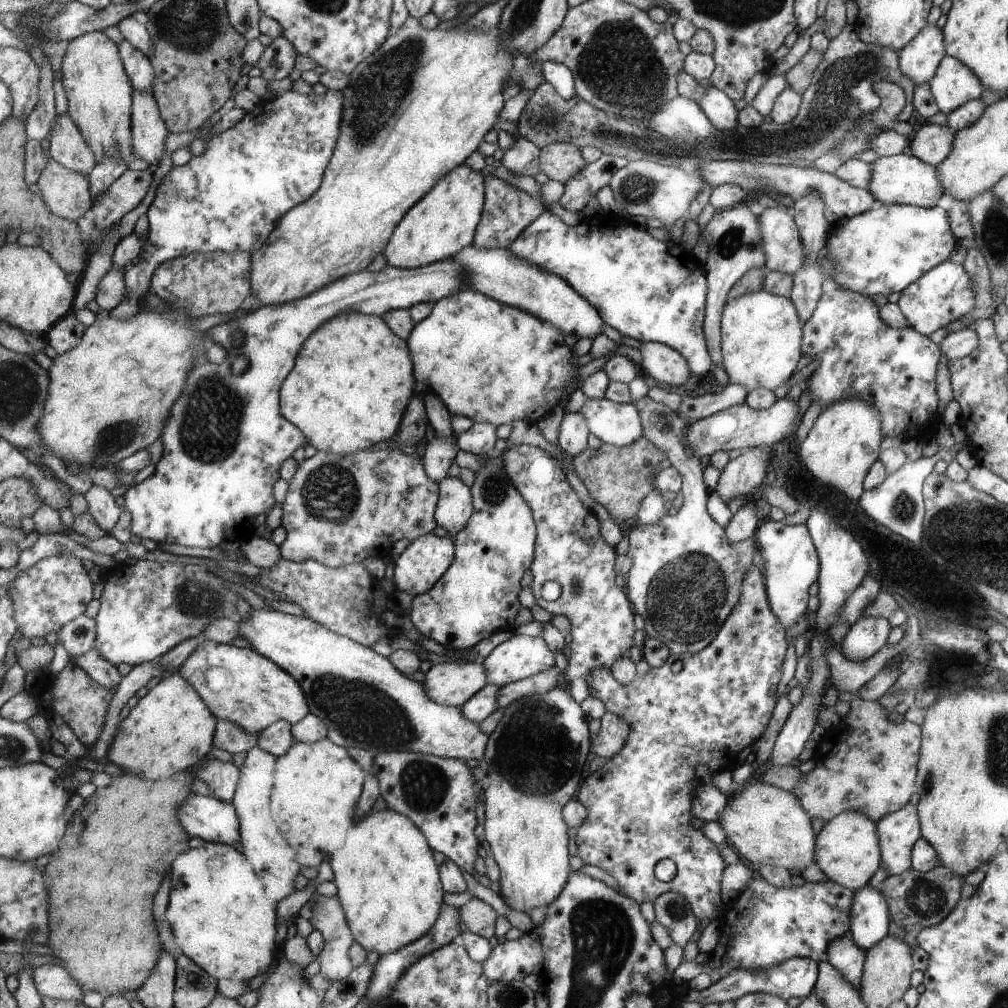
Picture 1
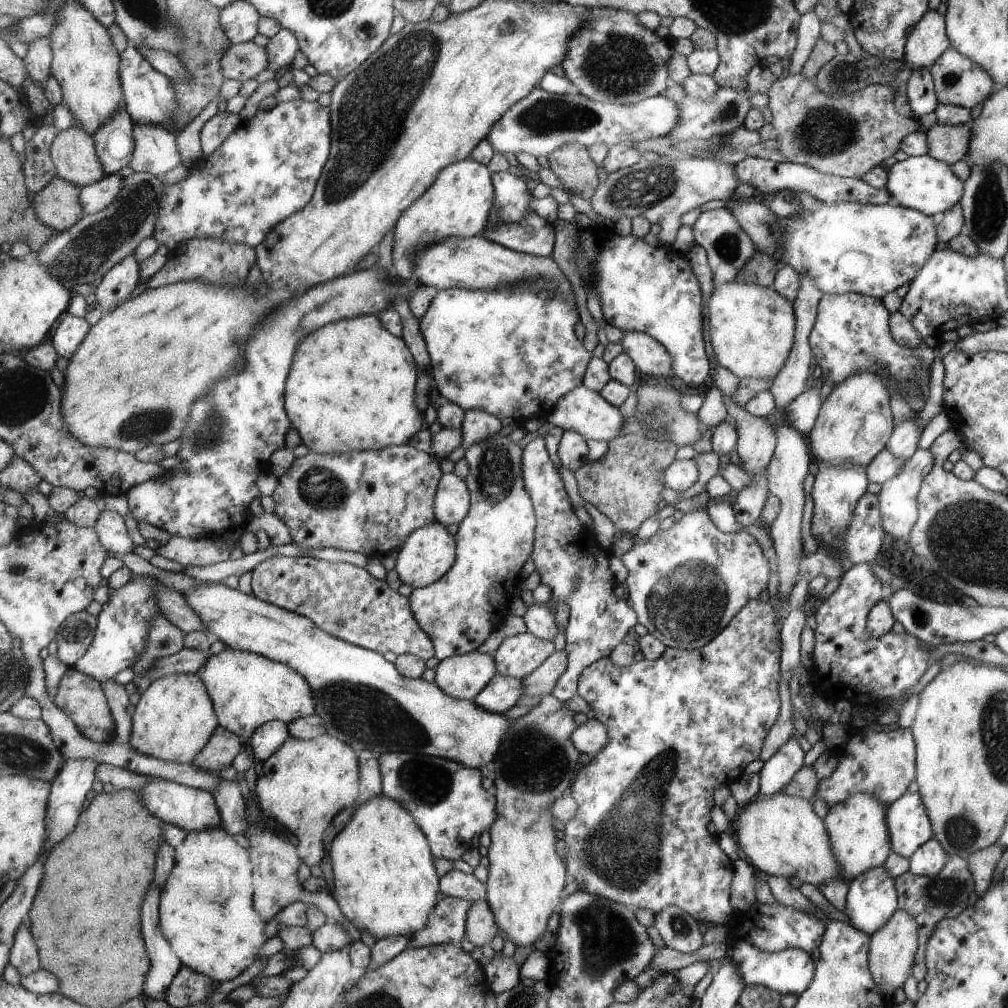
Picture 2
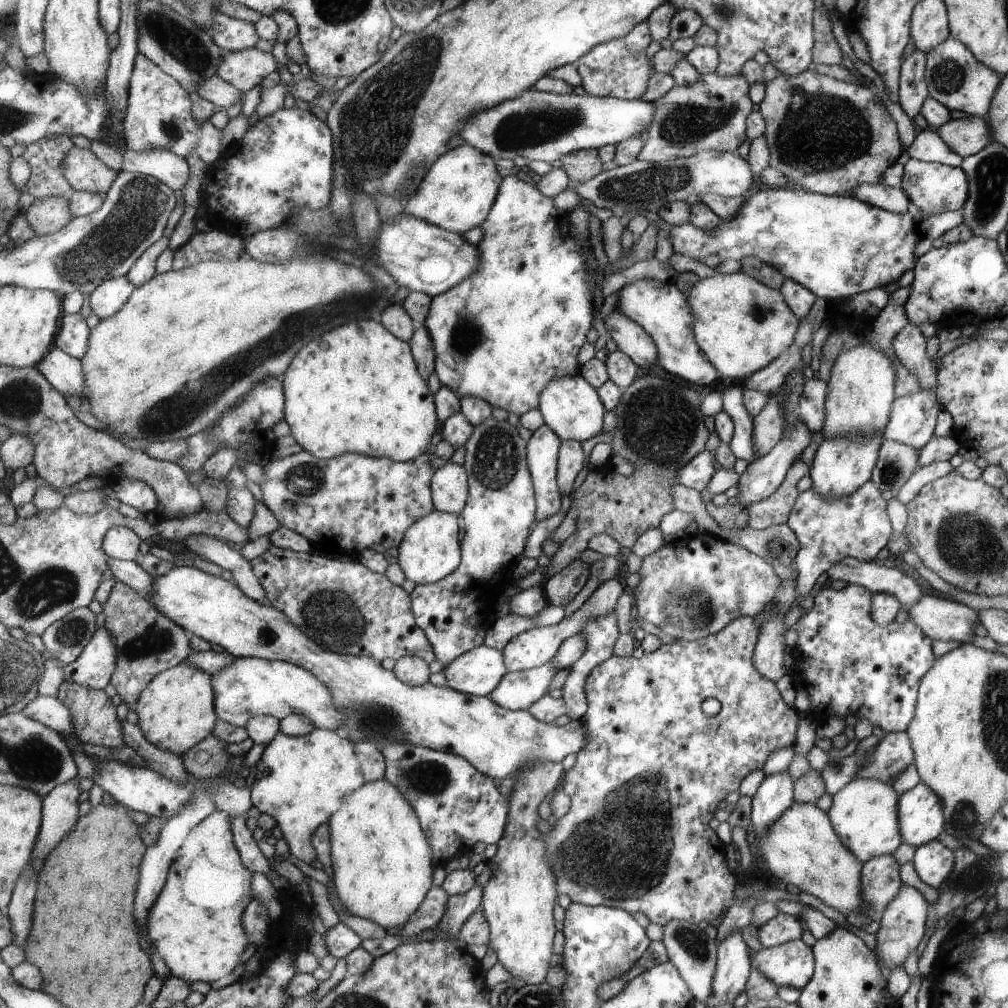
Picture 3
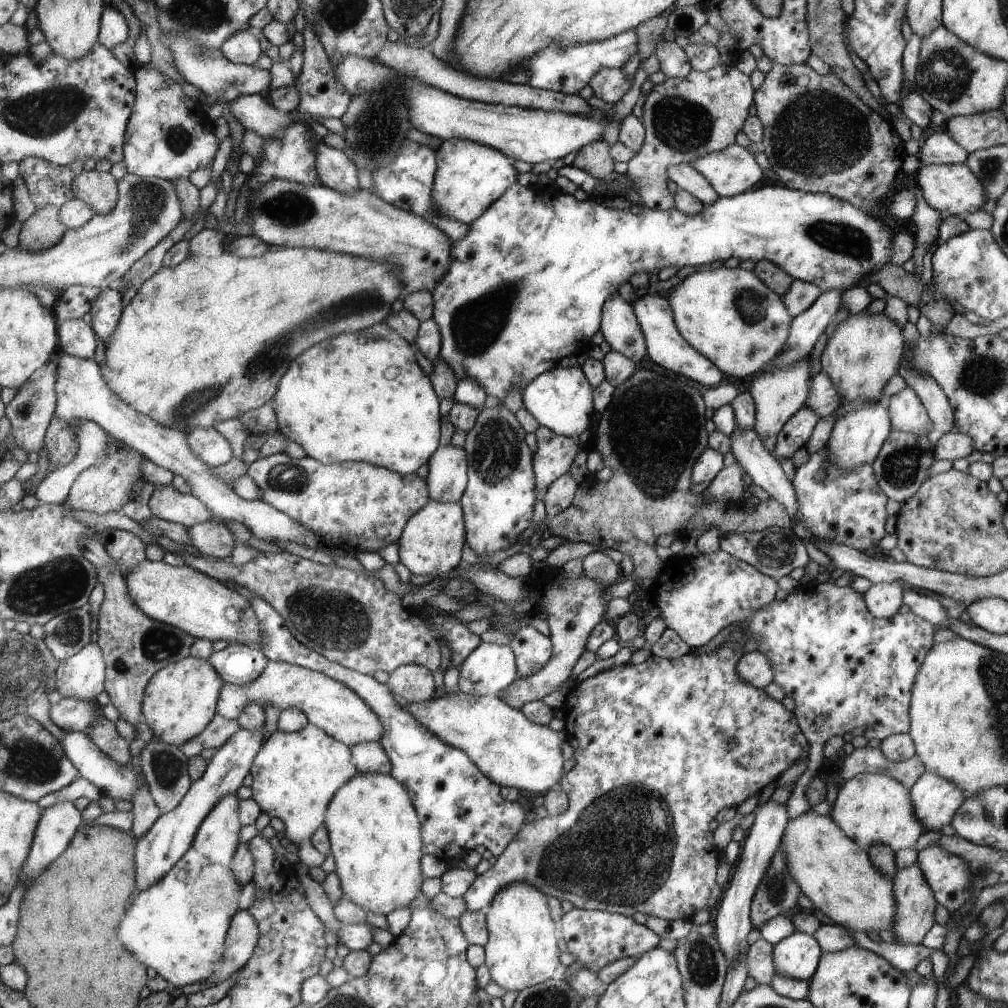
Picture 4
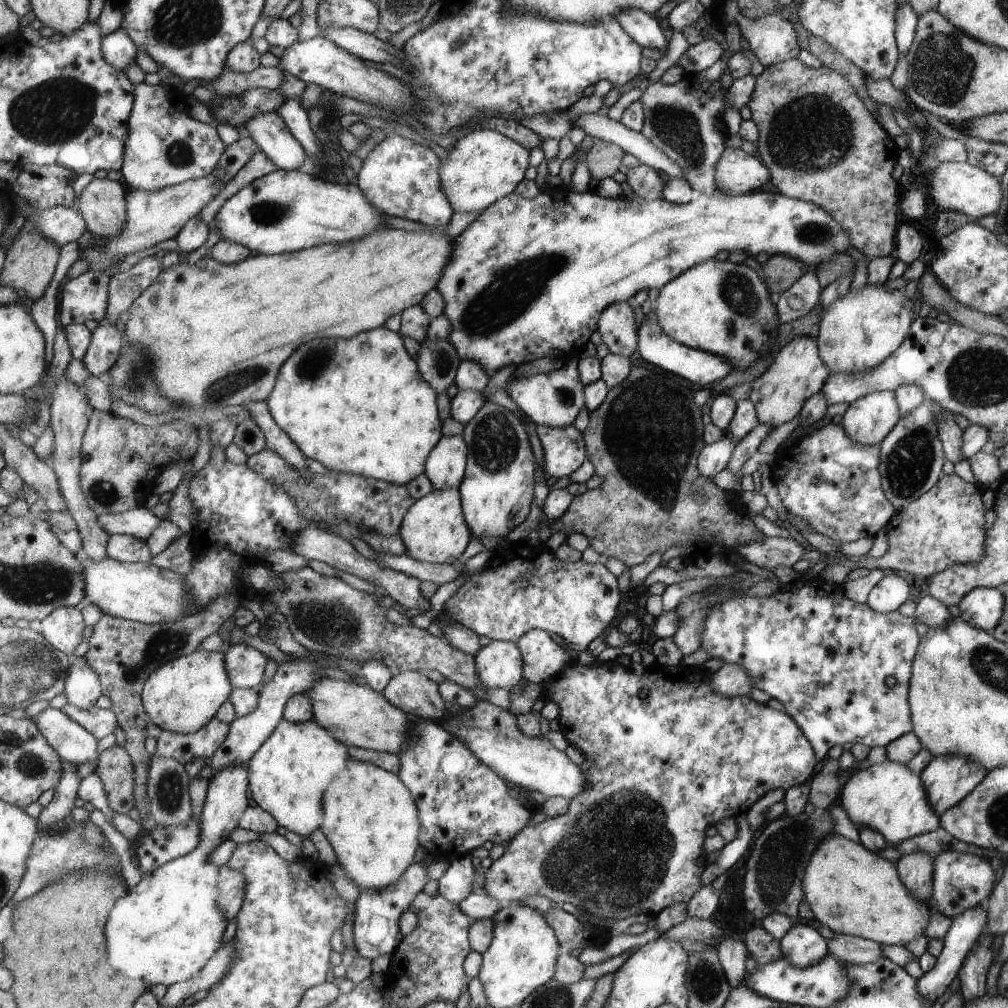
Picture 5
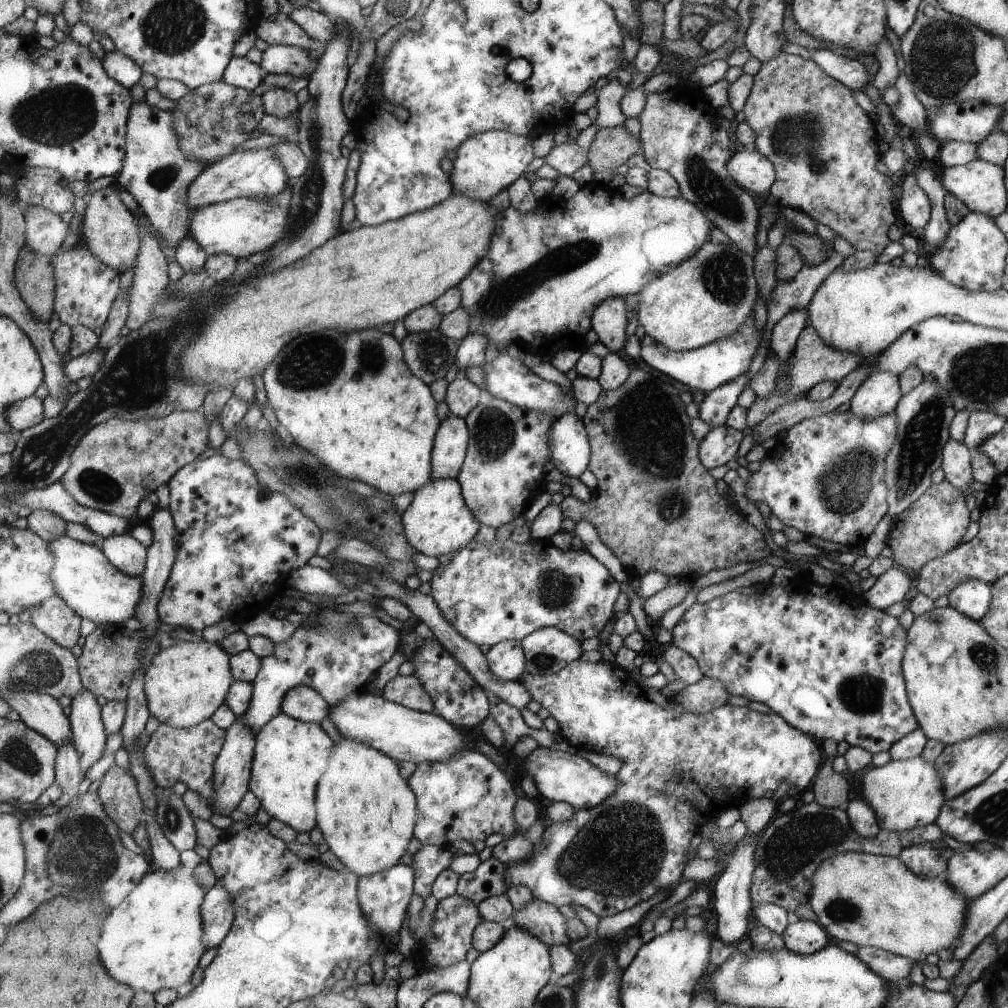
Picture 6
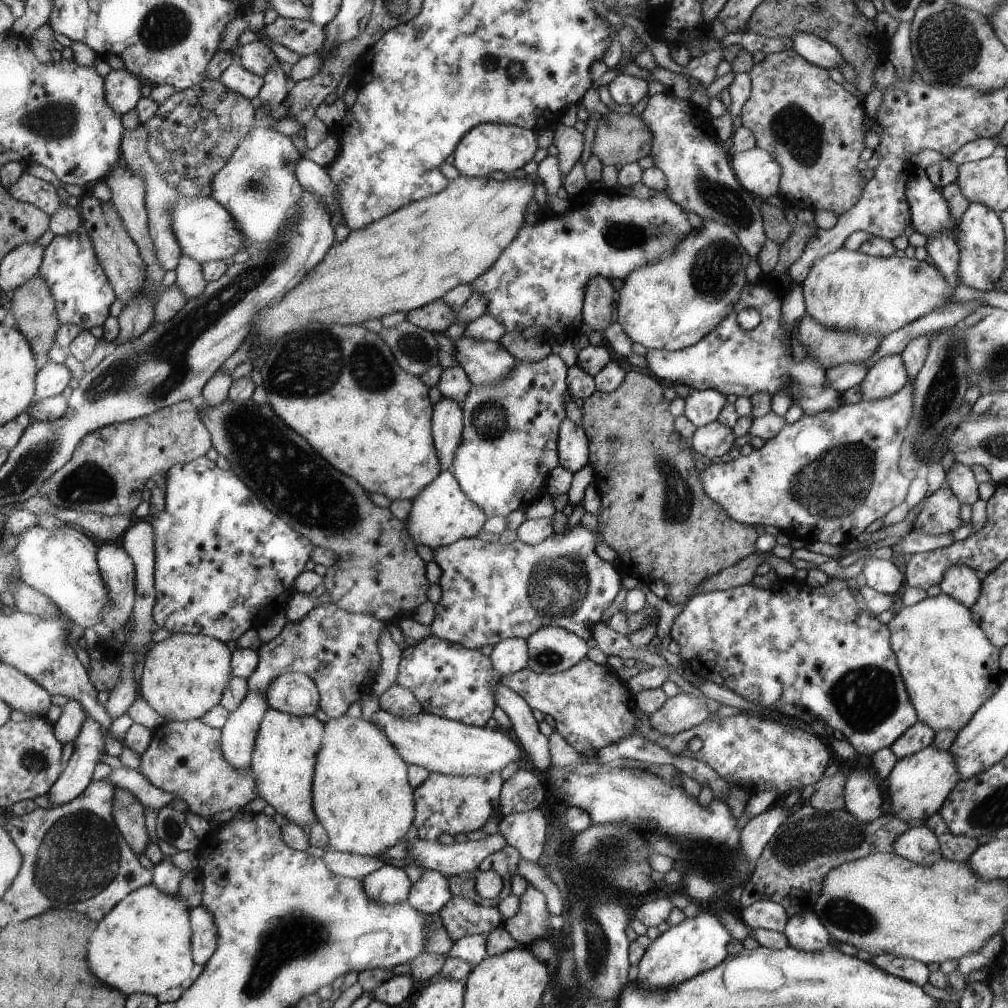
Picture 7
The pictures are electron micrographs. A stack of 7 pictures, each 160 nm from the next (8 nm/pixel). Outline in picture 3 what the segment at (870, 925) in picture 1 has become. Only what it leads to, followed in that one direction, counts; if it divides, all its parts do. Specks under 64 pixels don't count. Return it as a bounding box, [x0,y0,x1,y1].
[861,854,902,920]

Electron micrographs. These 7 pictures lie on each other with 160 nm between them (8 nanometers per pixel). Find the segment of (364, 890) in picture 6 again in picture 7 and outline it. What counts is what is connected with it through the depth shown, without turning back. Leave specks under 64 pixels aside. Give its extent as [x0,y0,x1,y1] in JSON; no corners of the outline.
[363,865,413,905]

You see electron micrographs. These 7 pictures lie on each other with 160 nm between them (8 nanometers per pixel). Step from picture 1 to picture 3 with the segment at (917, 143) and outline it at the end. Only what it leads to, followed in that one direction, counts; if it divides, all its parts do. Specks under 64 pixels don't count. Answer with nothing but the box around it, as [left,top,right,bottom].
[937,115,991,159]

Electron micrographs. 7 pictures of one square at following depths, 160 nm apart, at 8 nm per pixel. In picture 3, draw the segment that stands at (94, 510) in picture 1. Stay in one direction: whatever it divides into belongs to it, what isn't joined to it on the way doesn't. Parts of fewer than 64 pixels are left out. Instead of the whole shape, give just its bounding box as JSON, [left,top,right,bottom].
[104,525,143,561]

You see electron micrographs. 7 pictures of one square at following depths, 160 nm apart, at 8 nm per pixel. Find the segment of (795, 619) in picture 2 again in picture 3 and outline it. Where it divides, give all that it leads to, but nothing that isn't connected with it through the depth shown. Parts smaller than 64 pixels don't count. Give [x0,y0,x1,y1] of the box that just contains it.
[786,479,893,596]

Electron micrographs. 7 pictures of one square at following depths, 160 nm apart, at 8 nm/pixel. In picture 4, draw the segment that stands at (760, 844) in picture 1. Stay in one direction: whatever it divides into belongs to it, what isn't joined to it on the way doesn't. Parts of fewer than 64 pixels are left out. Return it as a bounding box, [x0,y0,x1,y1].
[780,808,896,930]

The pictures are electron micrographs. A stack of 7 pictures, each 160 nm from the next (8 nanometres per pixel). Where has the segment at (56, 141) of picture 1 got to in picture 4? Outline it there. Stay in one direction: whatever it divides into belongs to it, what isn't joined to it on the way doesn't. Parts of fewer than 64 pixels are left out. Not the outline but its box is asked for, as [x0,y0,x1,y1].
[74,170,120,214]

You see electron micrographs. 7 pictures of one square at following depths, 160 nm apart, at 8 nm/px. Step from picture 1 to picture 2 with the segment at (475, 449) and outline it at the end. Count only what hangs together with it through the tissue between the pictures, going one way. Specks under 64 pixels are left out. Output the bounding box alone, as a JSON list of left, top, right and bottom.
[462,410,503,449]

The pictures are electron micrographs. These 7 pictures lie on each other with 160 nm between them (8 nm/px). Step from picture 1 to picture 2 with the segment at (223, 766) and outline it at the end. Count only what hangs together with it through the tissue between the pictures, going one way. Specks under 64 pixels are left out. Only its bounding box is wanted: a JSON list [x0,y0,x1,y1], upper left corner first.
[215,779,248,836]

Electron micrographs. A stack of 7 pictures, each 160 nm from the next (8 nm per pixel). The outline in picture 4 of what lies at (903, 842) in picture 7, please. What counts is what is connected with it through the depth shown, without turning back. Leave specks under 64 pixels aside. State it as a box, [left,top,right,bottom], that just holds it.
[892,861,936,945]

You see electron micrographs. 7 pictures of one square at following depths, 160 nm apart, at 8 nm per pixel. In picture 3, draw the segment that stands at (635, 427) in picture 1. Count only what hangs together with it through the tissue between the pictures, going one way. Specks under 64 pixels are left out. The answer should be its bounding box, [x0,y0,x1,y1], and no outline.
[539,373,606,442]

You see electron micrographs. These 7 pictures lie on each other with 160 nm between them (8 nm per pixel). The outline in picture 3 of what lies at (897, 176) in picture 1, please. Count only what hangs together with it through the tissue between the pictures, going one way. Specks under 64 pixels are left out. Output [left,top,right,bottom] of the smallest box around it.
[900,158,969,214]

